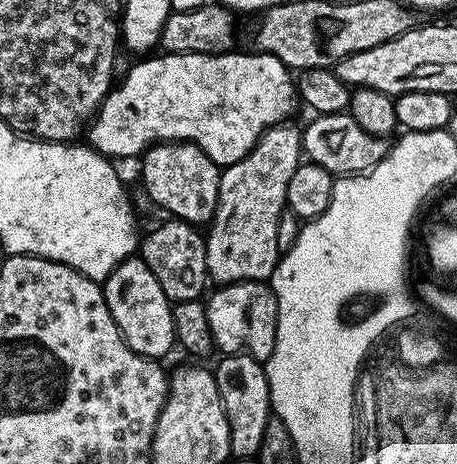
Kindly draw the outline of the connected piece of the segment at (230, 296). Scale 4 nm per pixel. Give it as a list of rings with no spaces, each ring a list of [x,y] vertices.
[[[267,282],[258,283],[225,283],[215,288],[212,296],[206,299],[206,321],[210,323],[210,333],[216,342],[215,350],[224,355],[252,355],[256,359],[266,361],[270,353],[274,353],[276,340],[276,322],[278,321],[278,305],[276,295]]]

